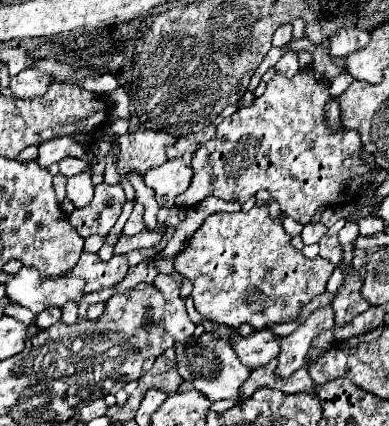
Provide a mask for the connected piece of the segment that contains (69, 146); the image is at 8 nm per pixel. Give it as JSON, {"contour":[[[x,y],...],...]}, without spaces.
{"contour":[[[63,136],[63,138],[55,138],[49,142],[43,142],[39,146],[39,156],[37,156],[37,164],[41,168],[49,168],[53,162],[59,162],[65,156],[75,156],[75,158],[85,158],[89,162],[89,154],[71,138]]]}

